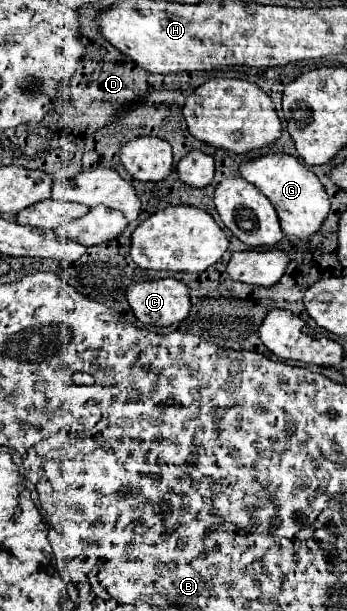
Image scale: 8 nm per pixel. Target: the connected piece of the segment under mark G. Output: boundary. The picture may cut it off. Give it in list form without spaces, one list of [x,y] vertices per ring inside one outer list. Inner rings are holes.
[[[268,153],[268,155],[260,155],[256,159],[242,161],[240,175],[248,183],[258,187],[270,199],[270,203],[274,205],[274,209],[280,217],[282,231],[290,239],[292,237],[308,239],[314,231],[320,229],[322,221],[326,219],[326,215],[330,211],[330,201],[328,201],[328,195],[326,195],[320,179],[292,155]]]

